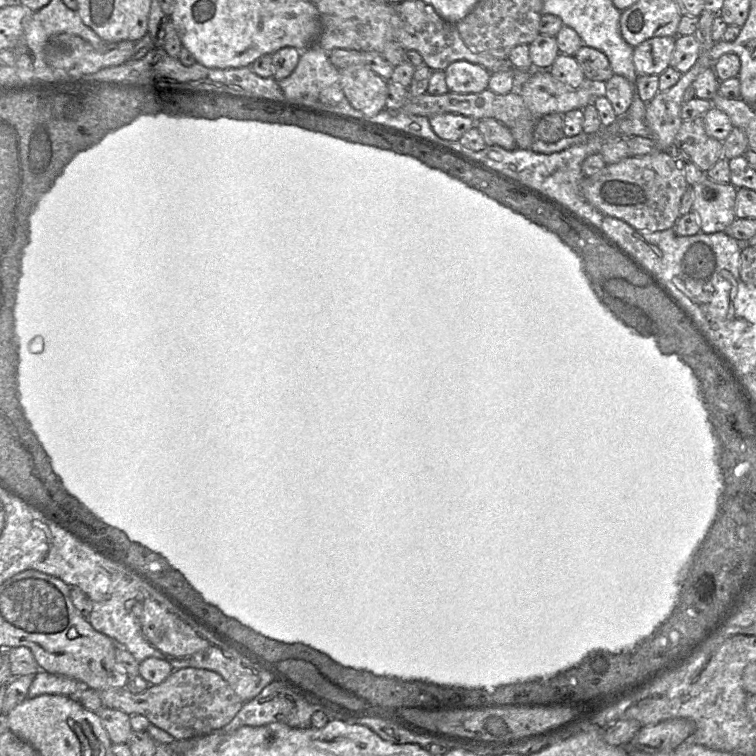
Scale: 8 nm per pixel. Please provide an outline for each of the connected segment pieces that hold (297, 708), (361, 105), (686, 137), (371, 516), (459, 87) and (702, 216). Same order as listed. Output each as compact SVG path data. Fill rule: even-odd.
M273 681L264 687L256 697L245 702L235 717L222 730L225 733L232 733L242 726L263 726L273 722L284 723L292 728L306 729L311 727L312 715L321 711L323 707L330 710L329 707L313 703L281 683Z
M352 65L339 72L341 88L355 109L366 115L385 109L388 81L364 65Z
M703 117L683 121L670 151L683 151L703 172L707 172L723 157L723 142L709 136Z
M157 115L157 116L141 116L141 117L139 117L139 118L137 118L137 119L136 119L136 120L134 120L134 121L133 121L133 122L132 122L132 123L130 123L130 124L128 124L128 125L126 125L126 126L124 126L124 127L122 127L122 128L120 128L120 129L118 129L118 130L116 130L116 131L114 131L114 132L112 132L112 133L109 133L109 134L108 134L108 135L106 135L106 136L105 136L105 137L104 137L104 138L103 138L103 139L102 139L102 140L101 140L101 141L100 141L100 142L98 142L98 143L97 143L97 144L96 144L96 145L94 145L94 146L93 146L93 147L91 147L91 148L89 148L89 149L87 149L87 150L85 150L85 151L81 151L81 152L79 152L79 153L77 153L77 154L76 154L76 155L75 155L75 156L74 156L74 157L73 157L73 158L72 158L72 160L71 160L71 161L70 161L70 162L69 162L69 163L68 163L68 164L67 164L67 165L66 165L66 166L65 166L65 168L64 168L64 169L63 169L63 171L62 171L62 173L61 173L61 174L60 174L60 175L59 175L59 176L58 176L58 177L57 177L57 179L56 179L56 180L55 180L55 181L54 181L54 183L53 183L53 185L52 185L52 187L51 187L51 188L50 188L50 190L49 190L49 191L47 191L47 192L46 192L46 193L45 193L45 194L44 194L44 195L43 195L43 196L42 196L42 197L41 197L41 199L40 199L40 200L39 200L39 201L38 201L38 203L37 203L37 205L36 205L36 206L35 206L35 209L34 209L34 210L33 210L33 212L32 212L32 213L31 213L31 215L30 215L30 216L29 216L29 225L28 225L28 242L27 242L27 244L26 244L26 245L25 245L25 247L24 247L24 248L23 248L23 250L22 250L22 255L21 255L21 271L20 271L20 277L19 277L19 280L18 280L18 283L17 283L17 288L16 288L16 299L15 299L15 305L14 305L14 327L15 327L15 335L16 335L16 339L17 339L17 343L18 343L18 355L19 355L19 363L18 363L18 385L19 385L19 394L20 394L20 402L21 402L21 405L22 405L22 407L23 407L23 409L24 409L24 411L25 411L25 414L26 414L26 416L27 416L27 418L28 418L28 420L29 420L29 422L30 422L30 424L31 424L31 427L32 427L32 429L33 429L33 431L34 431L34 433L35 433L35 434L36 434L36 436L37 436L37 438L38 438L38 439L39 439L39 441L40 441L40 442L41 442L41 444L42 444L42 446L43 446L43 448L44 448L44 449L45 449L45 451L46 451L46 453L47 453L47 455L48 455L48 456L49 456L49 458L50 458L50 462L51 462L51 466L52 466L52 468L53 468L53 470L54 470L54 472L55 472L55 473L56 473L56 474L58 474L58 475L59 475L59 476L60 476L60 477L61 477L61 480L62 480L62 482L63 482L63 484L64 484L64 486L65 486L65 487L66 487L66 489L67 489L67 490L68 490L68 491L69 491L69 492L70 492L70 493L71 493L71 494L73 494L73 495L74 495L74 496L76 496L76 497L77 497L77 498L78 498L78 499L79 499L79 500L80 500L80 501L81 501L81 502L83 502L83 503L84 503L84 504L85 504L85 505L86 505L86 506L87 506L87 507L88 507L88 508L89 508L89 509L90 509L90 510L91 510L91 511L92 511L92 512L94 512L94 513L95 513L95 514L96 514L96 515L97 515L97 516L99 516L99 517L100 517L100 518L101 518L101 519L103 519L103 520L104 520L104 521L105 521L105 522L106 522L106 523L108 523L108 524L110 524L110 525L112 525L112 526L114 526L114 527L117 527L117 528L119 528L119 529L121 529L121 530L123 530L123 531L124 531L124 532L126 532L126 534L127 534L127 535L128 535L128 536L129 536L129 537L130 537L130 538L131 538L131 539L132 539L132 540L134 540L134 541L138 541L138 542L140 542L140 543L142 543L142 544L144 544L144 545L145 545L145 546L147 546L147 547L149 547L149 548L150 548L150 549L152 549L152 550L154 550L154 551L157 551L157 552L159 552L159 553L161 553L161 554L162 554L162 555L163 555L163 556L165 556L165 557L166 557L166 558L167 558L167 559L168 559L168 560L169 560L169 562L170 562L170 563L171 563L171 564L172 564L172 565L173 565L173 566L174 566L174 567L175 567L175 568L176 568L176 569L178 569L178 570L180 570L180 571L181 571L181 572L182 572L182 573L183 573L183 574L184 574L184 575L185 575L185 577L186 577L186 578L187 578L187 579L188 579L188 580L189 580L189 582L190 582L190 583L191 583L191 584L192 584L192 585L193 585L193 586L194 586L194 587L195 587L195 588L196 588L196 589L197 589L197 590L198 590L198 591L199 591L199 592L200 592L200 593L201 593L201 594L202 594L202 595L203 595L203 597L204 597L204 598L205 598L205 600L206 600L206 601L208 601L208 602L210 602L210 603L212 603L212 604L215 604L215 605L216 605L216 606L218 606L218 607L219 607L219 608L220 608L220 609L221 609L221 610L222 610L222 611L223 611L223 612L224 612L224 613L225 613L225 614L228 614L228 615L230 615L230 616L233 616L233 617L235 617L235 618L237 618L237 619L238 619L238 620L239 620L239 621L241 621L241 622L242 622L242 623L243 623L243 624L246 624L246 625L248 625L248 626L250 626L250 627L251 627L251 628L253 628L253 629L255 629L255 630L256 630L256 631L258 631L258 632L260 632L260 633L262 633L262 634L263 634L263 635L265 635L265 636L268 636L268 637L271 637L271 638L274 638L274 639L277 639L277 640L281 640L281 641L285 641L285 642L303 642L303 643L305 643L305 644L307 644L307 645L310 645L310 646L312 646L312 647L314 647L314 648L316 648L316 649L318 649L318 650L320 650L320 651L323 651L323 652L325 652L325 653L327 653L327 654L328 654L328 655L329 655L329 656L330 656L330 657L332 657L332 658L333 658L333 659L334 659L334 660L336 660L336 661L338 661L338 662L340 662L340 663L341 663L341 664L343 664L343 665L346 665L346 666L350 666L350 667L353 667L353 668L358 668L358 669L366 669L366 670L369 670L369 671L371 671L371 672L373 672L373 673L375 673L375 674L378 674L378 675L387 675L387 676L394 676L394 677L398 677L398 678L401 678L401 679L422 679L422 680L428 680L428 681L432 681L432 682L436 682L436 683L440 683L440 684L450 684L450 685L460 685L460 686L465 686L465 687L470 687L470 688L495 688L495 687L496 687L496 686L499 686L499 685L503 685L503 684L510 684L510 683L514 683L514 682L518 682L518 681L525 681L525 680L528 680L528 679L531 679L531 678L550 678L550 677L553 677L553 676L555 676L555 675L556 675L556 674L557 674L557 673L559 673L559 672L561 672L561 671L564 671L564 670L566 670L566 669L568 669L568 668L570 668L570 667L572 667L572 666L574 666L574 665L575 665L575 664L577 664L577 663L578 663L578 662L579 662L579 661L581 661L581 660L582 660L582 659L583 659L583 658L584 658L584 657L585 657L585 656L586 656L586 655L587 655L587 654L588 654L588 653L589 653L589 652L591 652L591 651L593 651L593 650L598 650L598 649L601 649L601 650L605 650L605 651L609 651L609 652L613 652L613 653L620 653L620 652L624 652L624 651L629 651L629 650L631 650L631 649L633 649L633 648L634 648L634 647L635 647L635 646L636 646L636 645L637 645L637 644L638 644L638 643L639 643L639 642L641 642L641 641L642 641L642 640L643 640L643 639L645 639L645 638L647 638L647 637L648 637L648 636L649 636L649 635L651 635L651 634L652 634L652 633L653 633L653 631L654 631L654 630L655 630L655 629L656 629L656 628L657 628L657 627L658 627L658 626L659 626L659 625L661 625L661 624L662 624L662 623L663 623L663 622L664 622L664 621L665 621L665 620L666 620L666 619L667 619L667 617L668 617L668 616L669 616L669 615L670 615L670 613L671 613L671 612L672 612L672 610L673 610L673 608L674 608L674 606L675 606L675 604L676 604L676 601L677 601L677 598L678 598L678 595L679 595L679 592L680 592L680 587L681 587L681 583L682 583L682 581L683 581L683 578L684 578L684 576L685 576L685 574L686 574L686 571L687 571L687 569L688 569L688 566L689 566L689 564L690 564L690 561L691 561L691 559L692 559L692 557L693 557L693 555L694 555L694 553L695 553L695 551L696 551L696 550L697 550L697 548L698 548L698 546L699 546L699 544L700 544L700 543L701 543L701 541L702 541L702 540L703 540L703 538L704 538L704 536L705 536L705 535L706 535L706 533L707 533L707 531L708 531L708 529L709 529L709 527L710 527L710 525L711 525L711 524L712 524L712 522L713 522L713 519L714 519L714 517L715 517L715 514L716 514L716 510L717 510L717 501L718 501L718 497L719 497L719 495L720 495L720 493L721 493L721 487L722 487L722 476L721 476L721 474L720 474L720 470L719 470L719 467L718 467L718 465L717 465L717 441L716 441L716 439L715 439L715 437L714 437L714 435L713 435L713 434L712 434L712 431L711 431L711 425L710 425L710 422L709 422L709 420L708 420L708 416L707 416L707 412L706 412L706 410L705 410L705 409L704 409L704 407L703 407L703 405L702 405L702 403L701 403L701 402L700 402L700 400L699 400L699 397L698 397L698 392L697 392L697 386L696 386L696 381L695 381L695 378L694 378L694 376L693 376L693 374L692 374L692 372L691 372L691 370L690 370L690 369L689 369L689 368L688 368L688 367L687 367L687 366L686 366L686 365L684 365L684 364L683 364L683 363L682 363L682 362L681 362L681 361L680 361L680 360L679 360L679 358L678 358L678 357L677 357L677 356L676 356L676 355L670 355L670 356L664 356L664 355L662 355L662 354L661 354L661 353L660 353L660 352L659 352L659 350L658 350L658 347L657 347L657 342L656 342L656 340L655 340L655 339L654 339L654 338L647 338L647 337L641 337L641 336L638 336L638 335L636 335L636 333L635 333L635 332L634 332L634 331L633 331L633 330L631 330L631 329L630 329L630 328L627 328L627 327L626 327L626 326L624 326L624 325L623 325L623 324L622 324L622 323L621 323L621 322L619 322L619 321L618 321L618 320L616 320L616 319L615 319L615 318L614 318L614 316L613 316L613 315L612 315L612 314L611 314L611 313L610 313L610 311L609 311L609 310L608 310L608 309L606 309L606 308L605 308L605 307L604 307L604 306L603 306L603 305L602 305L602 304L601 304L601 303L600 303L600 302L599 302L599 300L598 300L598 298L597 298L597 297L596 297L596 295L595 295L595 294L594 294L594 292L593 292L593 291L592 291L592 289L591 289L591 287L590 287L590 285L589 285L589 283L588 283L588 281L587 281L587 278L586 278L586 276L585 276L585 274L584 274L584 273L583 273L583 272L582 272L582 270L581 270L581 262L580 262L580 260L579 260L579 258L578 258L578 257L577 257L577 256L576 256L576 255L575 255L575 254L574 254L574 253L573 253L573 252L572 252L572 251L571 251L571 250L570 250L570 249L569 249L569 248L568 248L568 247L567 247L567 246L565 246L565 245L564 245L564 244L563 244L563 243L561 243L561 241L560 241L560 240L559 240L559 239L558 239L558 238L557 238L557 237L556 237L556 236L555 236L555 235L553 235L553 234L551 234L551 233L549 233L549 232L546 232L546 231L544 231L544 230L543 230L543 229L541 229L541 228L540 228L540 227L539 227L539 226L537 226L537 225L535 225L535 224L533 224L533 223L531 223L531 222L529 222L529 221L528 221L528 220L526 220L526 219L525 219L525 218L524 218L524 217L522 217L522 216L520 216L520 215L518 215L518 214L515 214L515 213L513 213L513 212L512 212L512 211L511 211L511 210L509 210L509 209L507 209L507 208L505 208L505 207L503 207L503 206L501 206L501 205L499 205L499 204L498 204L498 203L497 203L497 202L496 202L496 201L494 201L494 200L492 200L492 199L490 199L490 198L488 198L488 197L486 197L486 196L485 196L485 195L483 195L483 194L482 194L482 193L480 193L480 192L479 192L479 191L477 191L477 190L474 190L474 189L471 189L471 188L469 188L469 187L467 187L467 186L466 186L466 185L465 185L465 184L463 184L463 183L461 183L461 182L459 182L459 181L458 181L458 180L456 180L456 179L453 179L453 178L451 178L451 177L449 177L449 176L447 176L447 175L446 175L446 174L444 174L444 173L442 173L442 172L440 172L440 171L438 171L438 170L433 170L433 169L430 169L430 168L428 168L428 167L426 167L426 166L425 166L425 165L423 165L423 164L422 164L422 163L420 163L420 162L419 162L419 161L417 161L417 160L416 160L416 159L414 159L414 158L411 158L411 157L408 157L408 156L401 156L401 155L398 155L398 154L395 154L395 153L393 153L393 152L390 152L390 151L386 151L386 150L381 150L381 149L377 149L377 148L374 148L374 147L371 147L371 146L365 146L365 145L361 145L361 144L353 144L353 143L349 143L349 142L345 142L345 141L344 141L344 140L341 140L341 139L338 139L338 138L334 138L334 137L330 137L330 136L326 136L326 135L324 135L324 134L319 134L319 133L313 133L313 132L309 132L309 131L306 131L306 130L303 130L303 129L300 129L300 128L297 128L297 127L290 127L290 126L280 126L280 125L271 125L271 124L263 124L263 123L259 123L259 122L247 122L247 121L236 121L236 120L230 120L230 119L224 119L224 118L222 118L222 119L218 119L218 120L215 120L215 121L209 121L209 120L203 120L203 119L193 119L193 118L173 118L173 117L168 117L168 116L165 116L165 115Z
M464 60L454 61L444 70L447 88L455 93L480 93L488 88L491 73Z
M706 175L692 188L694 191L692 212L698 216L701 232L706 234L725 232L736 219L737 188L731 183L715 182Z

